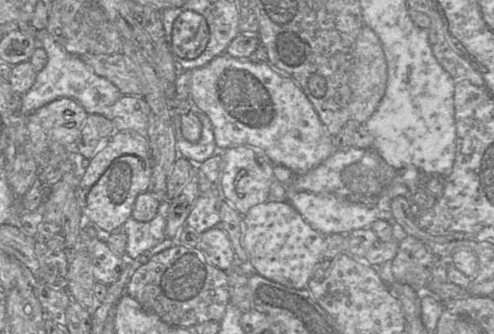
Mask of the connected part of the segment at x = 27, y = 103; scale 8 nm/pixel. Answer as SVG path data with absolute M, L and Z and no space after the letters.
M46 30L38 31L39 47L47 54L47 64L37 72L33 86L22 95L21 113L29 115L38 108L60 98L76 100L88 114L99 114L108 119L108 110L122 96L119 89L107 79L97 75L85 64L81 56L68 53Z

